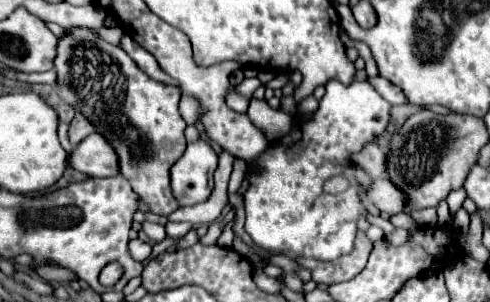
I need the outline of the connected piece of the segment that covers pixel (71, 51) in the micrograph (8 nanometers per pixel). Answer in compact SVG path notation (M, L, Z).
M85 27L65 29L63 37L59 37L55 71L57 71L57 95L65 103L69 103L75 111L79 111L95 127L95 131L109 141L109 145L115 149L119 157L119 173L131 183L139 199L155 215L167 217L169 213L173 213L179 207L179 203L171 195L169 169L185 151L183 131L187 127L187 123L179 115L181 93L177 93L177 87L149 79L119 45L107 43L93 29L85 29Z

